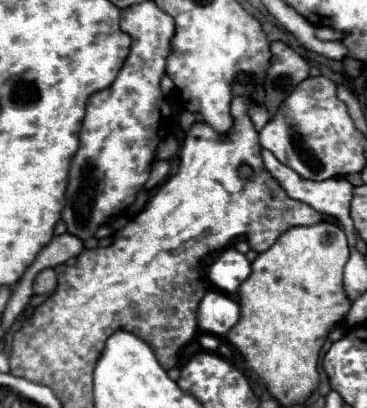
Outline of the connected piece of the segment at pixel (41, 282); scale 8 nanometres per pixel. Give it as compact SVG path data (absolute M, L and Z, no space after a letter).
M43 269L35 281L33 281L33 291L37 295L45 295L45 293L51 293L55 291L57 287L57 277L55 277L55 271L53 269Z

